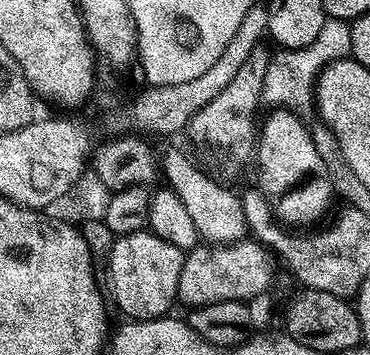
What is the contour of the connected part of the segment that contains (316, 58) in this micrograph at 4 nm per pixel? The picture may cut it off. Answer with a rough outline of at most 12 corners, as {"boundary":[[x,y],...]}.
{"boundary":[[325,18],[309,47],[284,49],[266,69],[263,102],[302,119],[315,86],[347,58],[351,24]]}

